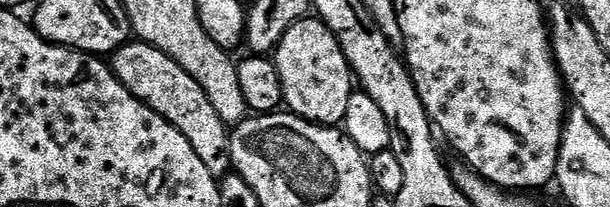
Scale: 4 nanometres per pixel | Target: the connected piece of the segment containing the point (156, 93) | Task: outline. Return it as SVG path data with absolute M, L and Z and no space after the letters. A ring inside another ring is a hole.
M134 40L113 51L110 65L119 82L136 99L146 103L152 111L158 112L186 136L212 176L219 180L231 173L230 128L215 111L214 104L207 99L202 86L177 61L171 60L170 56L146 42Z

